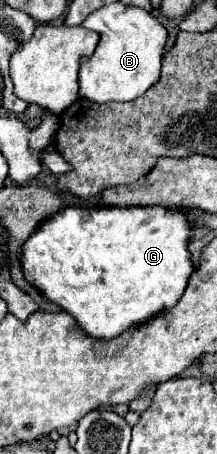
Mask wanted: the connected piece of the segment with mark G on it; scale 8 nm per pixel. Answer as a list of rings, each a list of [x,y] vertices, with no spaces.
[[[69,207],[43,221],[35,235],[27,239],[21,251],[23,273],[31,285],[47,295],[49,301],[73,315],[87,335],[113,339],[125,329],[145,323],[173,307],[181,299],[185,285],[195,271],[189,251],[193,229],[195,223],[177,207]]]

